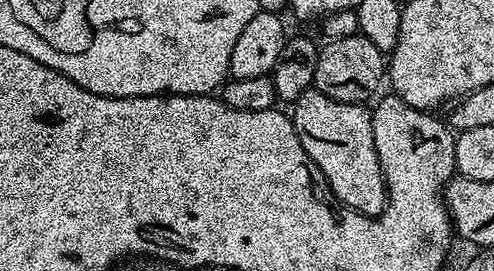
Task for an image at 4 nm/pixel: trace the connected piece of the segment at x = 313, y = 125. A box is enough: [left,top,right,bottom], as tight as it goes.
[290,88,388,218]

